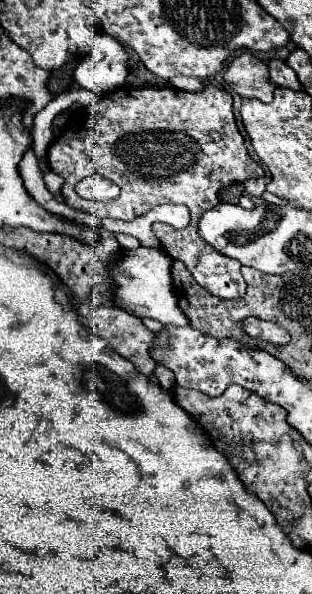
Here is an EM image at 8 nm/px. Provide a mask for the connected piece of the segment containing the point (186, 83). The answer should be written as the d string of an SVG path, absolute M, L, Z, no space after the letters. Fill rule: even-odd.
M178 76L172 78L170 84L174 84L178 90L186 90L186 92L200 92L204 88L204 80L202 78L188 78L188 76Z

